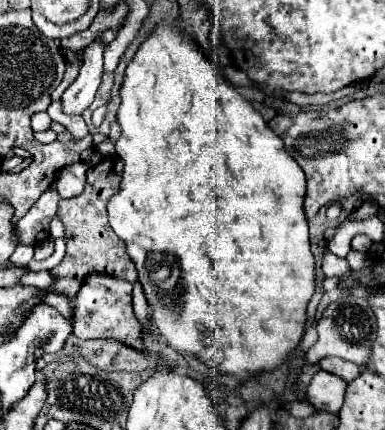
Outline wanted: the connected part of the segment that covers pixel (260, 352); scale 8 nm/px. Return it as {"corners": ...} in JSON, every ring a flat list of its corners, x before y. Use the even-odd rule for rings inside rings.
{"corners":[[161,24,141,44,133,62,127,66,125,80,121,86,121,108,119,108,117,120,121,124,121,138,115,142,115,148,117,148,117,154,123,158,125,168,123,168,119,190,107,202,107,214,109,214,111,228,119,234,119,238,127,242,127,250,137,266,139,282,143,286,145,298,153,306,151,318,153,318,153,324,157,326,159,336,175,352,193,354,201,362,205,362,211,370,221,374,231,374,239,382,247,382,253,376,273,372,299,346,305,332,307,304,315,292,315,260,309,248,309,230,307,230,307,218,303,212,303,198,305,198,303,170,297,166,295,160,289,158,281,138,273,134,273,130,267,126,263,116,251,106,251,102,247,102,217,70,217,66,199,52,191,36,187,36,183,30,179,32,175,26],[153,256,173,256,177,260,177,296,173,296,169,302,161,298,155,282,151,282,149,278,147,264,153,260],[165,310,175,310,175,314,169,314,169,318,165,318]]}

